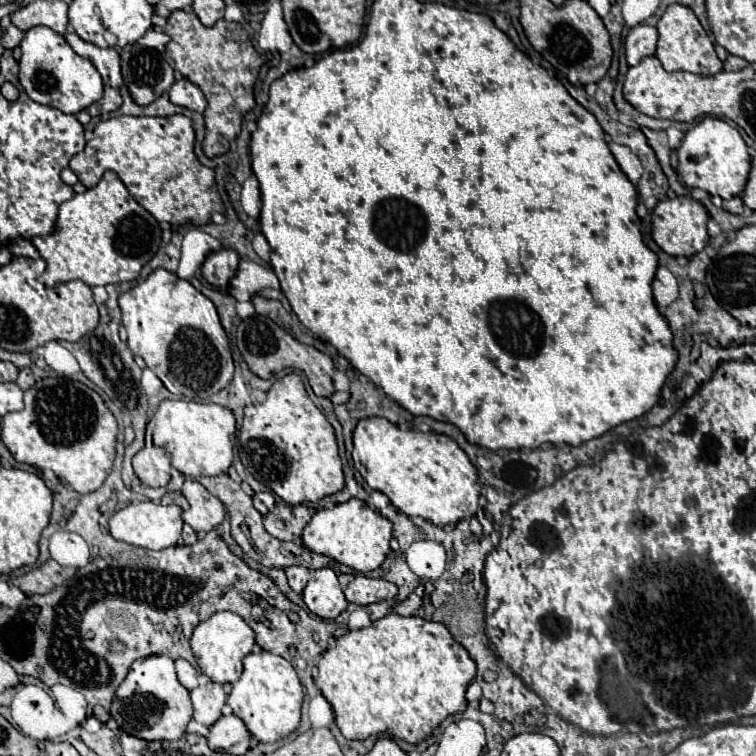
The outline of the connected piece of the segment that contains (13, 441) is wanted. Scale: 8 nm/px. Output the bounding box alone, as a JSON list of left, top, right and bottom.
[2,377,116,493]

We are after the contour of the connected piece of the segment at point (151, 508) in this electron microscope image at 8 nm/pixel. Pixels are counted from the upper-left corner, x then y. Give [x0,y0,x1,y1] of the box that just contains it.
[110,501,182,549]

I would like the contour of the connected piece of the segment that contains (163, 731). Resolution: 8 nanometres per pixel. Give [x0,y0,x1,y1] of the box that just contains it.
[110,655,192,741]

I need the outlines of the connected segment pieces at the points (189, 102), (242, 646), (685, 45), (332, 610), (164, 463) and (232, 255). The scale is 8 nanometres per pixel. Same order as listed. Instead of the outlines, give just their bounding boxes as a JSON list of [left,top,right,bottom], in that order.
[[168,75,206,113],[190,611,254,683],[656,5,724,73],[302,567,348,619],[132,441,170,487],[202,249,240,291]]

